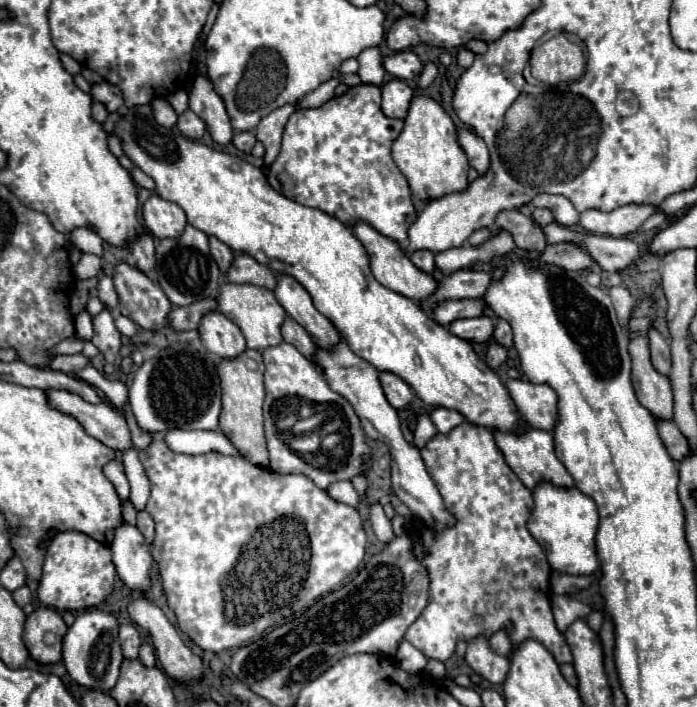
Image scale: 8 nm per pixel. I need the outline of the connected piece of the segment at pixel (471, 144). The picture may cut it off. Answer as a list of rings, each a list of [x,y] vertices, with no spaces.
[[[457,128],[457,138],[459,138],[459,146],[463,148],[463,152],[469,158],[471,168],[475,168],[479,174],[483,174],[489,168],[487,144],[475,132],[471,132],[467,128]]]

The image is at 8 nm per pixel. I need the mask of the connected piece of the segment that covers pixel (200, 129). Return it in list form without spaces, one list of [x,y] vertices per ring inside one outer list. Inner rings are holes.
[[[185,110],[181,116],[179,116],[179,122],[177,122],[177,128],[191,140],[201,140],[207,126],[205,122],[191,110]]]

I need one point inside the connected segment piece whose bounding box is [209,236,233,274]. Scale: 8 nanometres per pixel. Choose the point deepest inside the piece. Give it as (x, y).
(223, 255)

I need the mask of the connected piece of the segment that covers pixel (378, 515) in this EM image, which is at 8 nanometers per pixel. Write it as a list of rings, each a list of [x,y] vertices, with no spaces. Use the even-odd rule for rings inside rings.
[[[371,506],[371,524],[373,530],[377,534],[377,538],[385,544],[393,538],[393,530],[391,530],[391,522],[383,512],[383,506]]]

